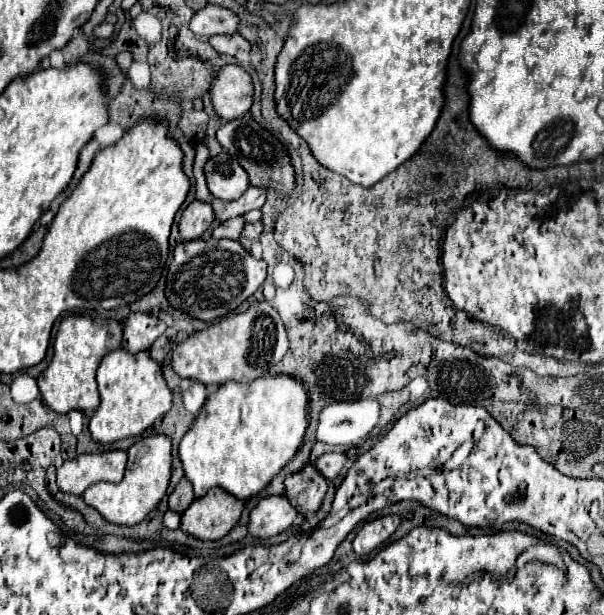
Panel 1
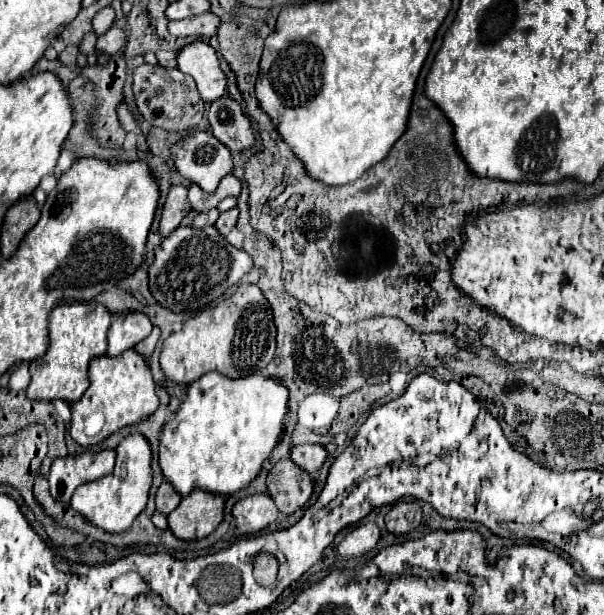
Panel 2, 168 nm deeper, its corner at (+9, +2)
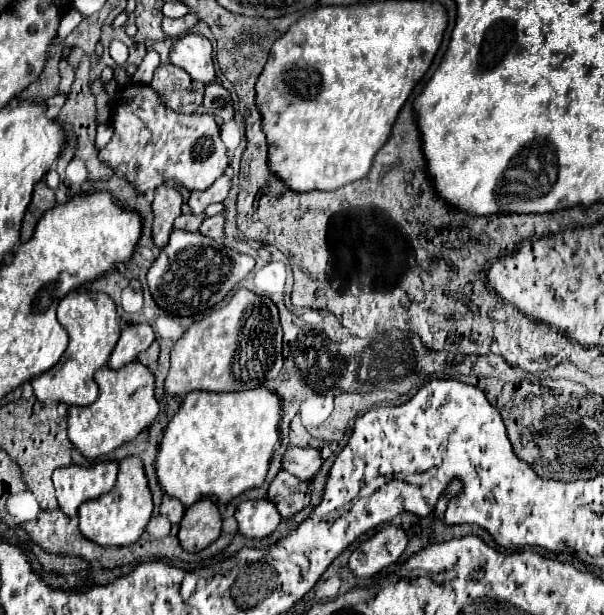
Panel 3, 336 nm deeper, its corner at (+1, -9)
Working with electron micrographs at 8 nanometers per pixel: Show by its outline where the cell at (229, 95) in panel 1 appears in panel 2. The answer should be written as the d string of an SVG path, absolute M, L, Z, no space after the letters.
M202 40L186 44L176 54L178 68L190 74L198 86L198 92L206 102L226 94L226 76L220 70L214 48Z

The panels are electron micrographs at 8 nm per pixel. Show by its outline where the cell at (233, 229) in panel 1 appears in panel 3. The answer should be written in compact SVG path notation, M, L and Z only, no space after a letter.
M194 213L182 215L182 217L178 217L174 221L174 227L176 229L186 229L186 231L198 231L204 219L206 219L206 213L200 213L200 215L194 215Z

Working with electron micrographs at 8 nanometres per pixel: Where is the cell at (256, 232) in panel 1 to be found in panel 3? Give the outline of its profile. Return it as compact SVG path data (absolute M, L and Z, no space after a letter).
M224 211L214 215L214 217L206 217L206 221L200 227L200 233L218 241L218 243L224 243L224 223L226 223L226 213Z

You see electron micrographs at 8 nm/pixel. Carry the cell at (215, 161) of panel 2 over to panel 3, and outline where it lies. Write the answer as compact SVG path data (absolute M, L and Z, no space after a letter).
M130 83L120 89L112 107L112 127L114 137L100 149L100 159L142 193L152 193L166 181L174 181L190 191L206 191L230 165L212 115L178 115L166 111L158 101L158 93L146 85Z

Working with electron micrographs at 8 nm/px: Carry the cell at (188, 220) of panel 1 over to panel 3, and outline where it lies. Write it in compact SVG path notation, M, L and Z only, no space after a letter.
M160 185L156 189L156 197L152 201L154 211L154 225L152 225L152 237L158 247L164 247L168 243L168 237L174 229L174 221L182 215L182 195L172 185Z

